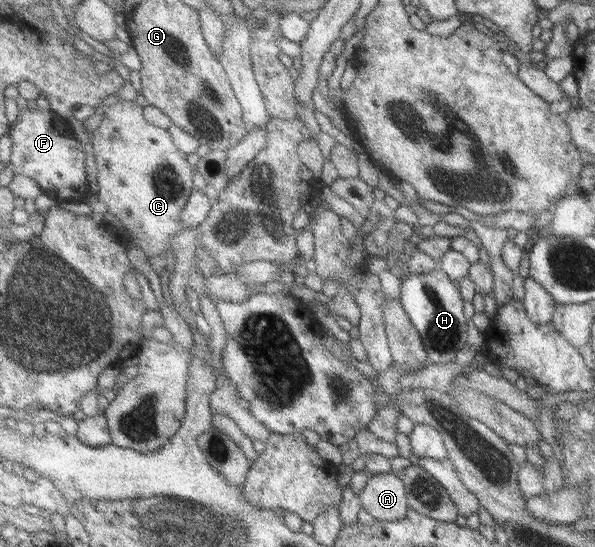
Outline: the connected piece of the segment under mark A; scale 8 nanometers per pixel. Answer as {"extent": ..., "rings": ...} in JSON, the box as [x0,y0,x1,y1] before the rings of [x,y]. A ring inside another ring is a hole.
{"extent":[359,472,410,520],"rings":[[[391,472],[369,476],[359,495],[366,511],[376,520],[403,520],[410,511],[408,489],[401,477]]]}

